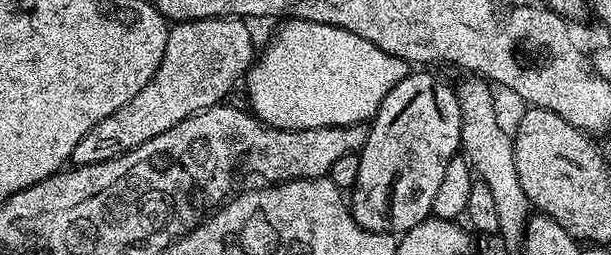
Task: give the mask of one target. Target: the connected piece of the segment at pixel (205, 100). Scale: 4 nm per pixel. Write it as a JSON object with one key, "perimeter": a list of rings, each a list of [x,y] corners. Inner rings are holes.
{"perimeter":[[[234,16],[172,24],[162,62],[158,62],[158,70],[150,82],[146,82],[130,102],[91,128],[72,151],[71,163],[82,166],[110,161],[165,133],[188,116],[221,103],[254,63],[252,32],[248,24],[247,19]]]}

